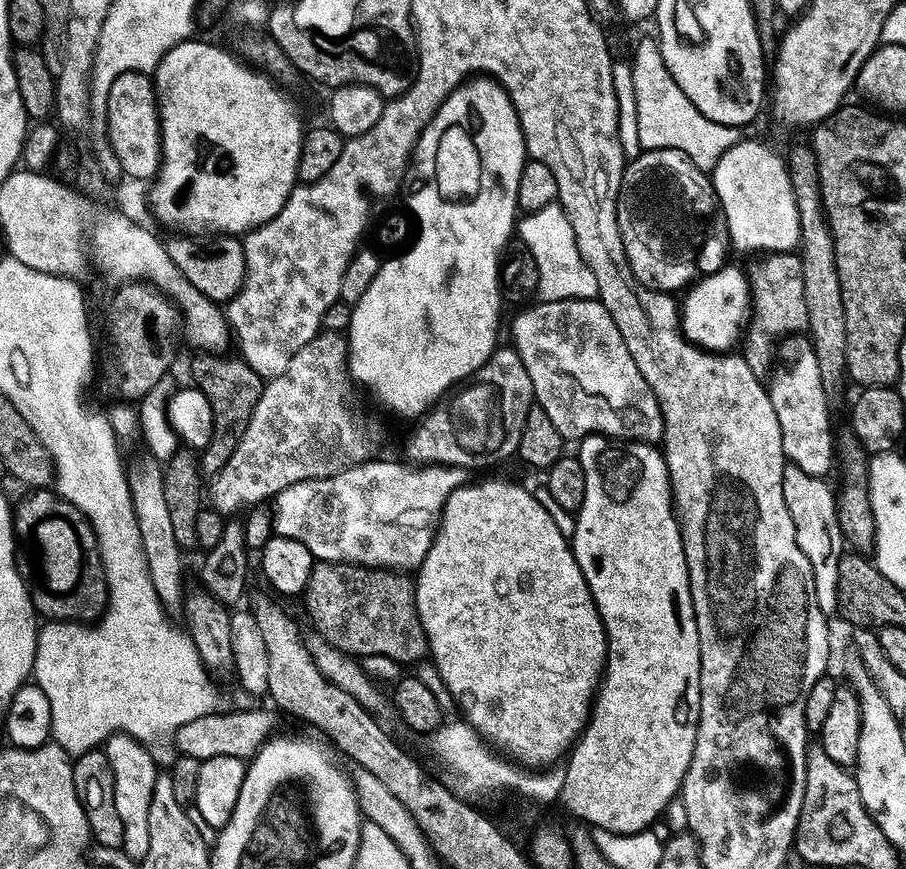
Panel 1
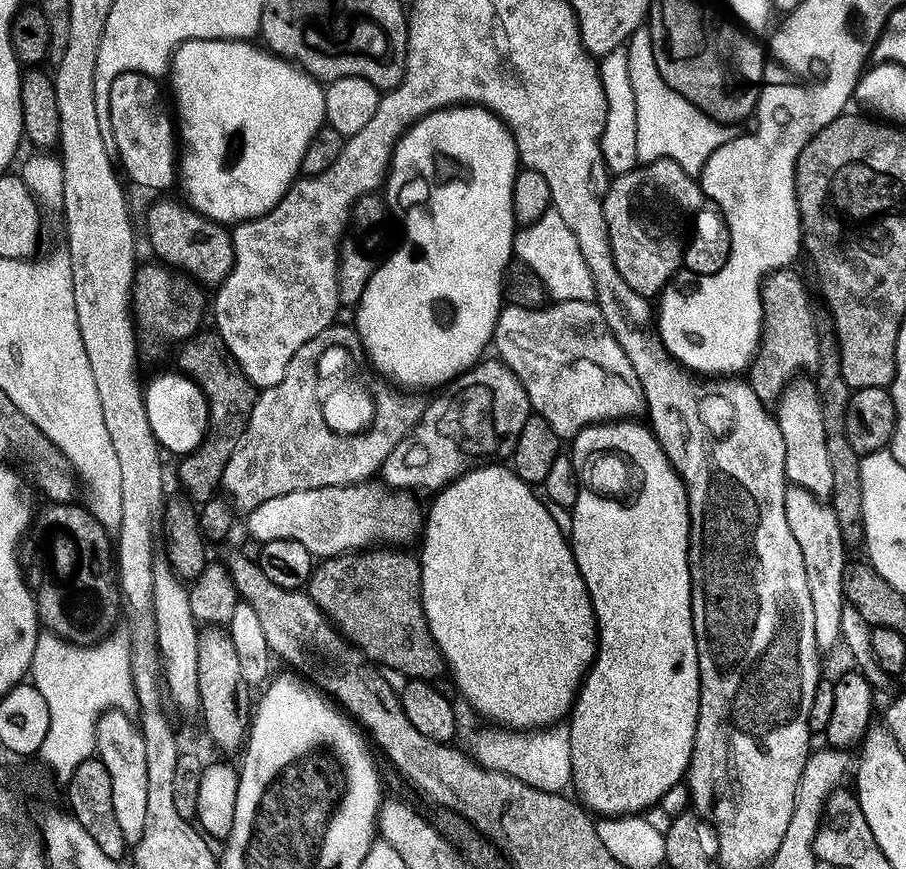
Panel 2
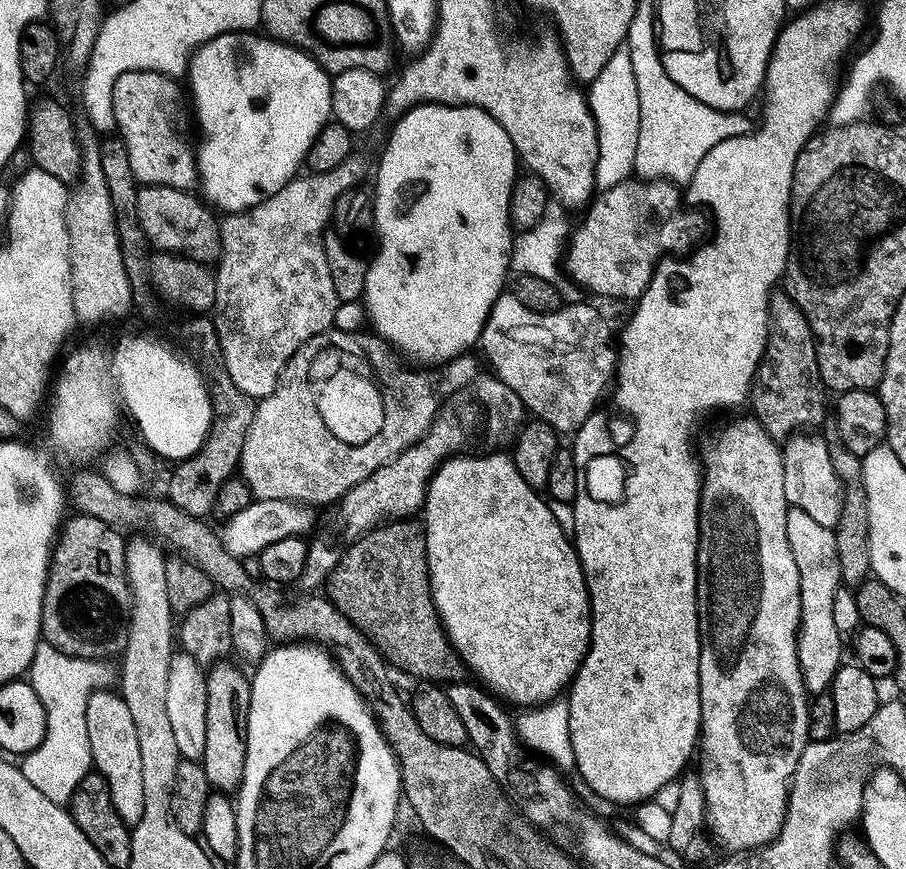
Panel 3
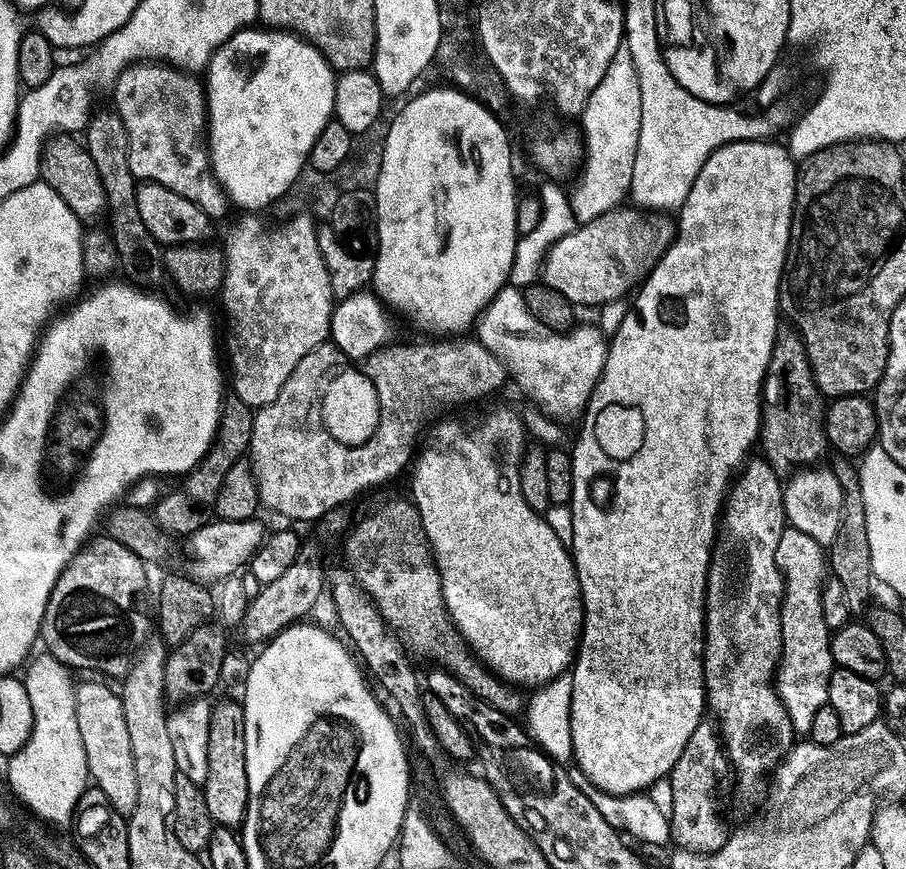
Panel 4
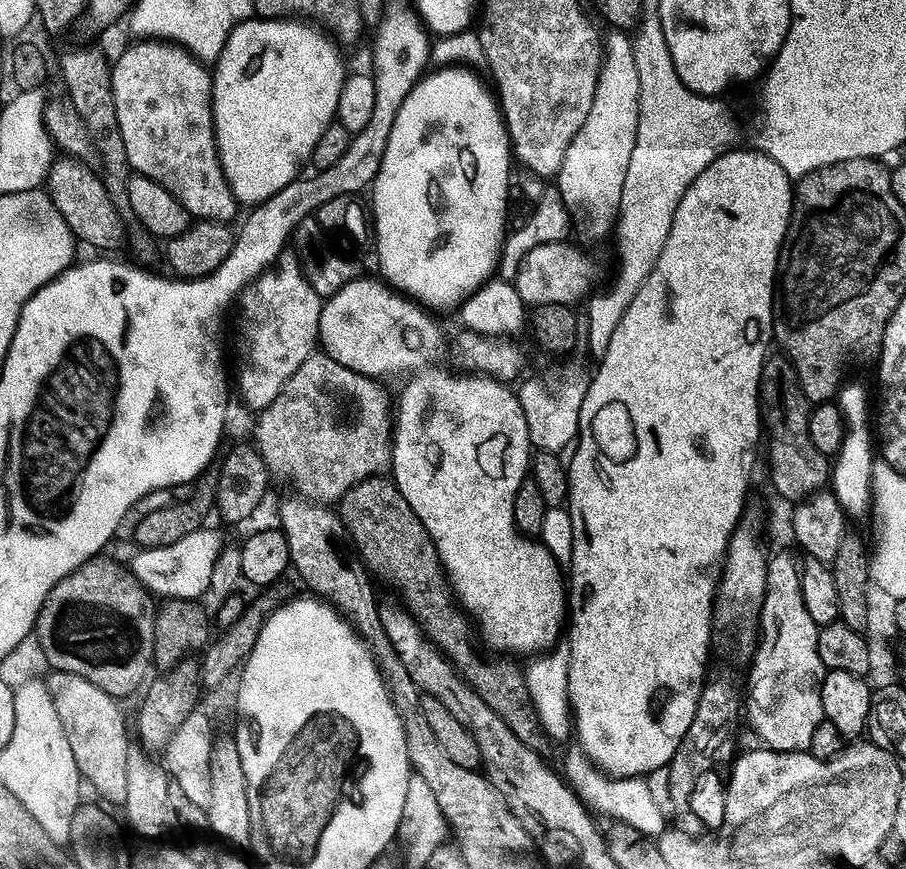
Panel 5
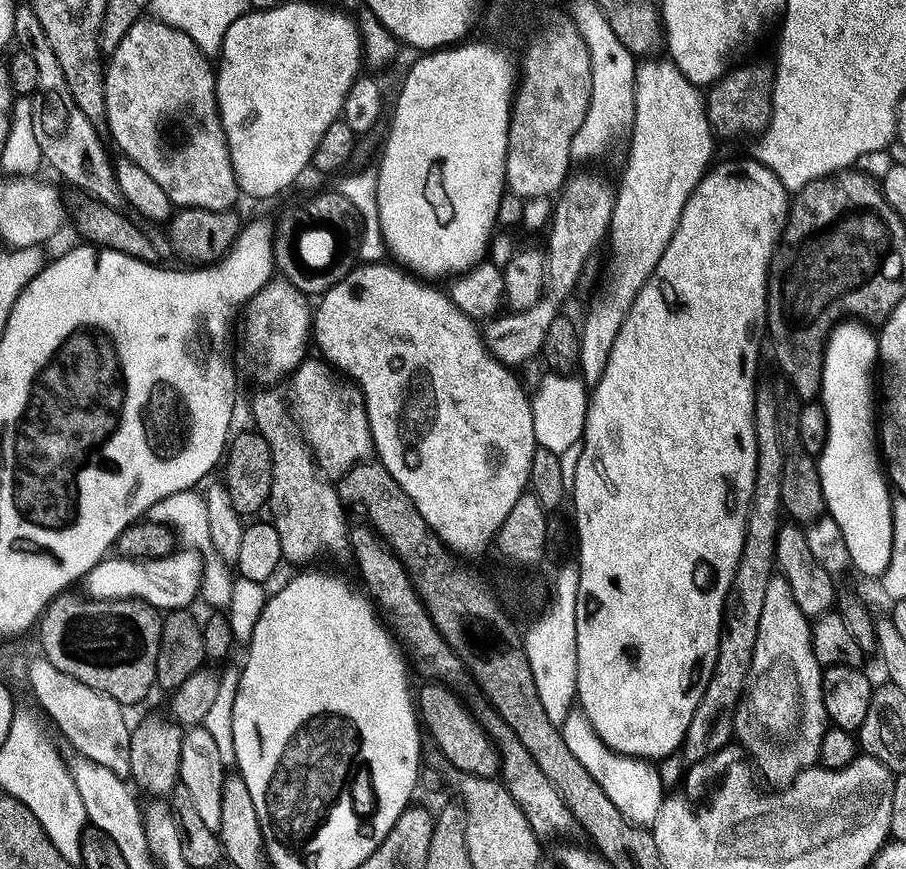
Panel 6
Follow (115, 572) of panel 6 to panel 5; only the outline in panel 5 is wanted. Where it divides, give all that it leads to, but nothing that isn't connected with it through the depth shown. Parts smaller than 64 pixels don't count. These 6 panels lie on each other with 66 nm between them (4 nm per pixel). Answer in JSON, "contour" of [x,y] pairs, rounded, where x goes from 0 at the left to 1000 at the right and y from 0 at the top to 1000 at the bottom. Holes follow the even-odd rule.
{"contour":[[[230,605],[208,613],[196,620],[191,627],[178,631],[160,631],[143,648],[143,657],[169,687],[184,689],[208,689],[220,692],[224,681],[231,680],[233,657],[236,656],[237,644],[243,638],[245,623],[238,612],[233,612]]]}

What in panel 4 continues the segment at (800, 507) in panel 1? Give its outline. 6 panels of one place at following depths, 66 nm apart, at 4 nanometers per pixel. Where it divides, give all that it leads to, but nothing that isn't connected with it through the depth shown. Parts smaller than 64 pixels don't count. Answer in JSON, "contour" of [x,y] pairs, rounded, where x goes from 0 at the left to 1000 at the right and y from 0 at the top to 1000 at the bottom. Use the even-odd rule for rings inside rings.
{"contour":[[[870,605],[866,606],[863,619],[859,619],[857,646],[865,662],[865,689],[861,693],[861,762],[857,766],[854,791],[870,819],[875,843],[891,845],[898,831],[898,822],[903,822],[903,817],[914,810],[914,786],[921,770],[916,753],[918,733],[907,707],[905,684],[912,665],[912,631],[911,627],[898,624],[894,614],[885,614],[885,610]]]}

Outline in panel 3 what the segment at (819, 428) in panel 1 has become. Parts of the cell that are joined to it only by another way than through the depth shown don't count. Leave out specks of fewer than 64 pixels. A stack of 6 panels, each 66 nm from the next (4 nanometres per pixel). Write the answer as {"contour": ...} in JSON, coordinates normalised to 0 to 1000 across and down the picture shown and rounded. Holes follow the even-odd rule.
{"contour":[[[880,499],[864,507],[865,567],[871,581],[894,591],[903,605],[919,609],[929,590],[930,564],[924,545],[921,545],[915,519],[908,501]]]}

